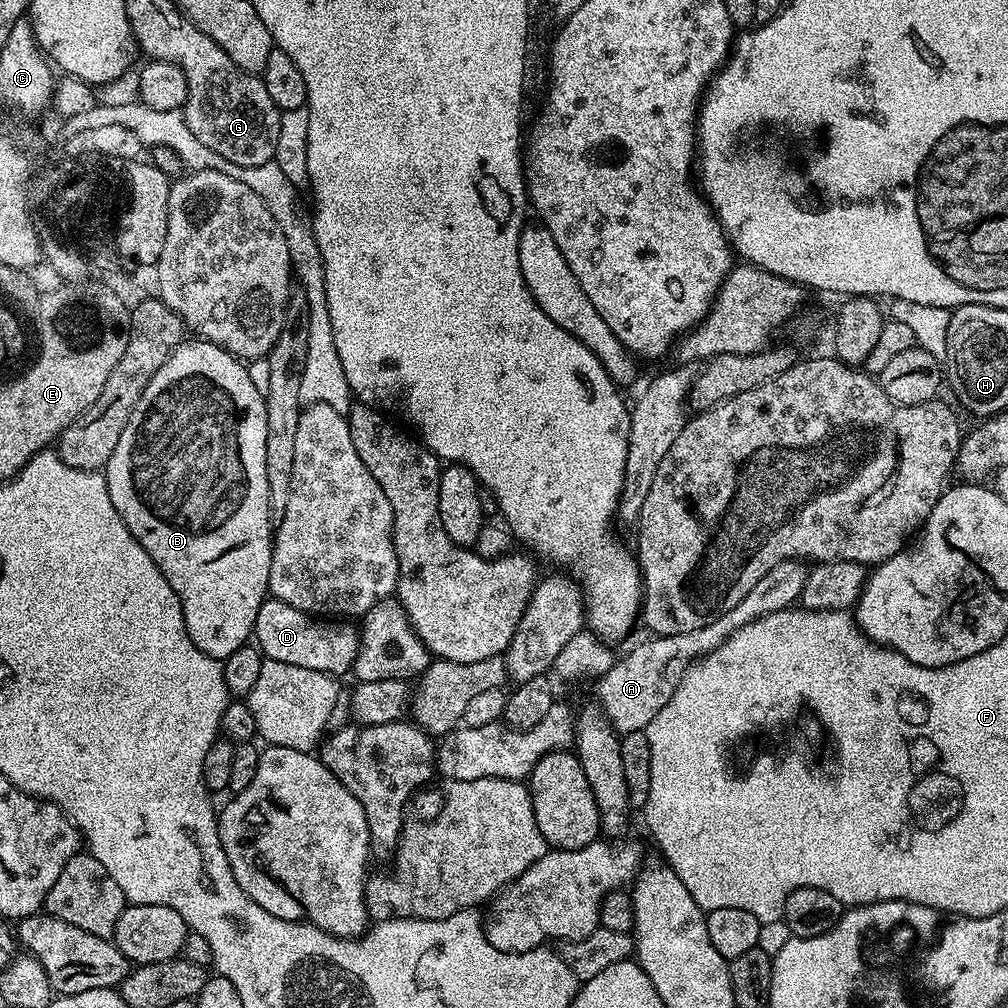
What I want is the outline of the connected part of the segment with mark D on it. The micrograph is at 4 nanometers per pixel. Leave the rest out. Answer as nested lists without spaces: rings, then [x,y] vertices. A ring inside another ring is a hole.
[[[268,598],[258,610],[254,640],[261,653],[269,660],[324,671],[340,678],[343,672],[352,672],[352,664],[356,661],[360,645],[360,633],[355,623],[333,622],[328,618],[310,616],[302,610],[294,610],[294,606],[286,602]]]

